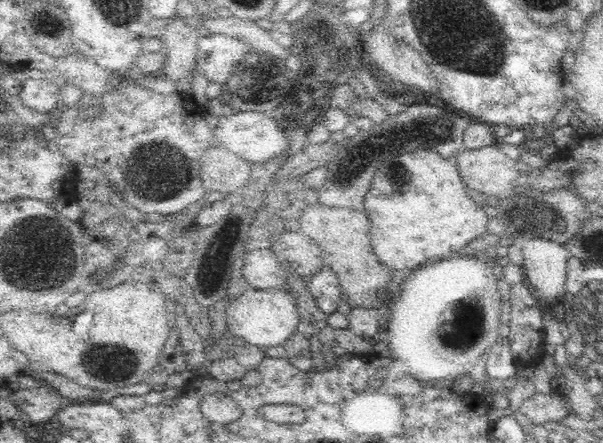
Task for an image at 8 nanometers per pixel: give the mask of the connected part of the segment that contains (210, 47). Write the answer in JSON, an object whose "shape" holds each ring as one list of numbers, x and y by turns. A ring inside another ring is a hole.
{"shape":[[202,34,196,48,196,72,201,72,210,83,219,82,219,84,225,86,231,76,234,65,240,59,243,59,245,50,244,43,235,37,220,34]]}

